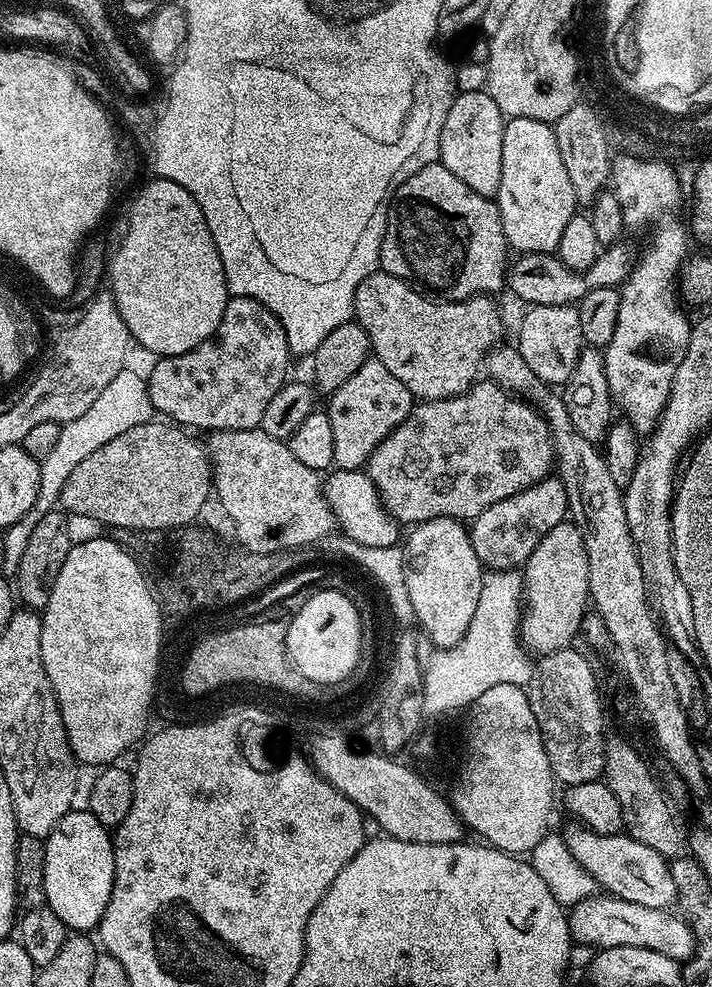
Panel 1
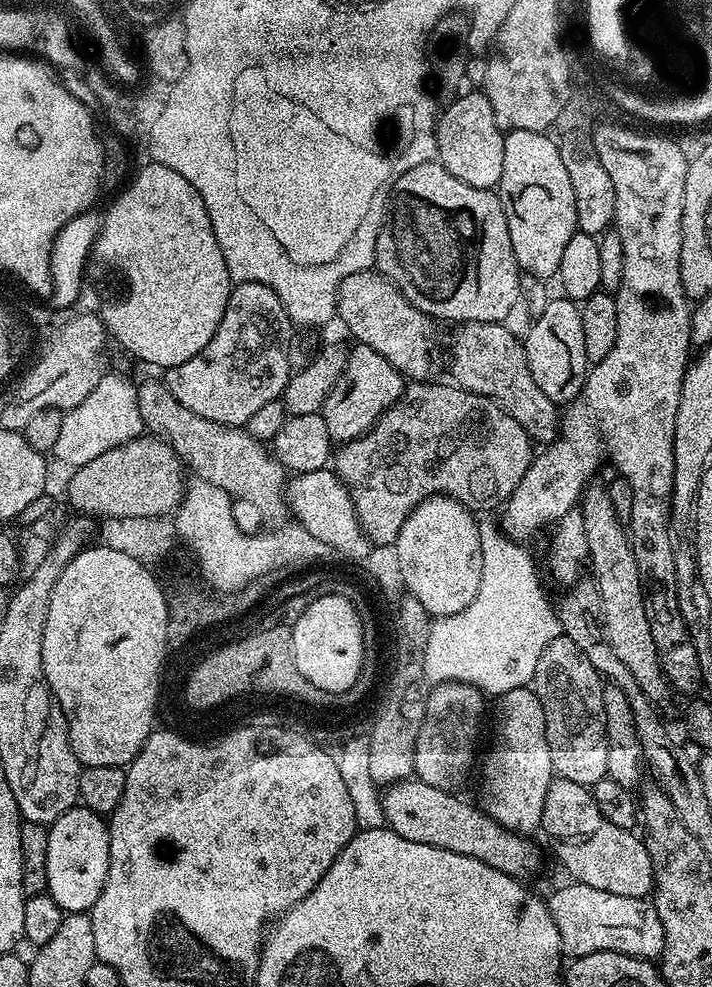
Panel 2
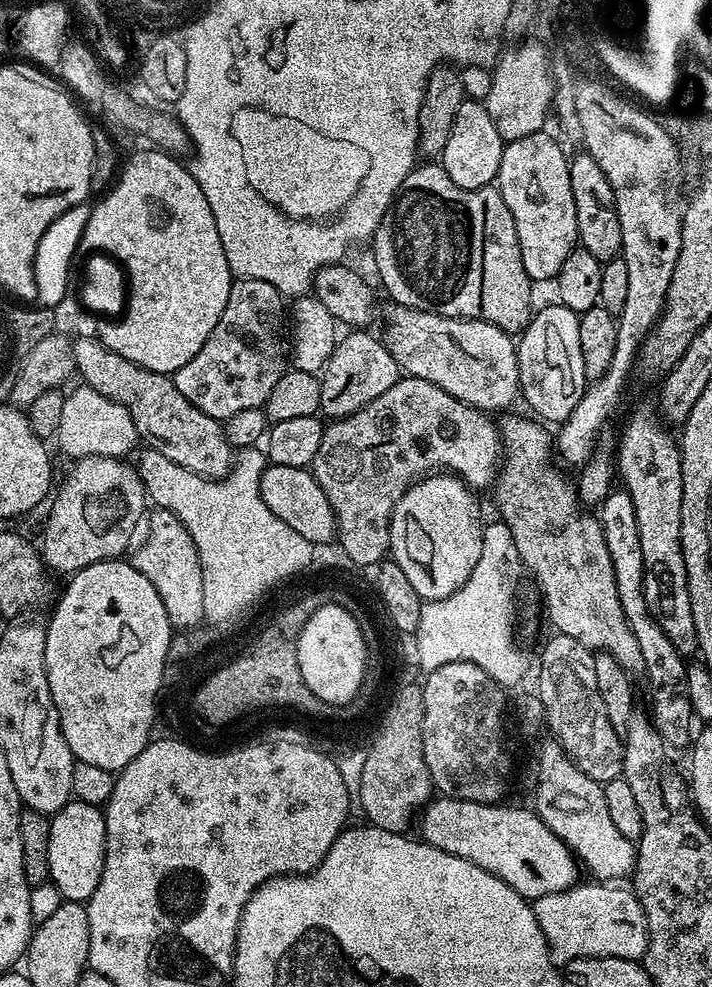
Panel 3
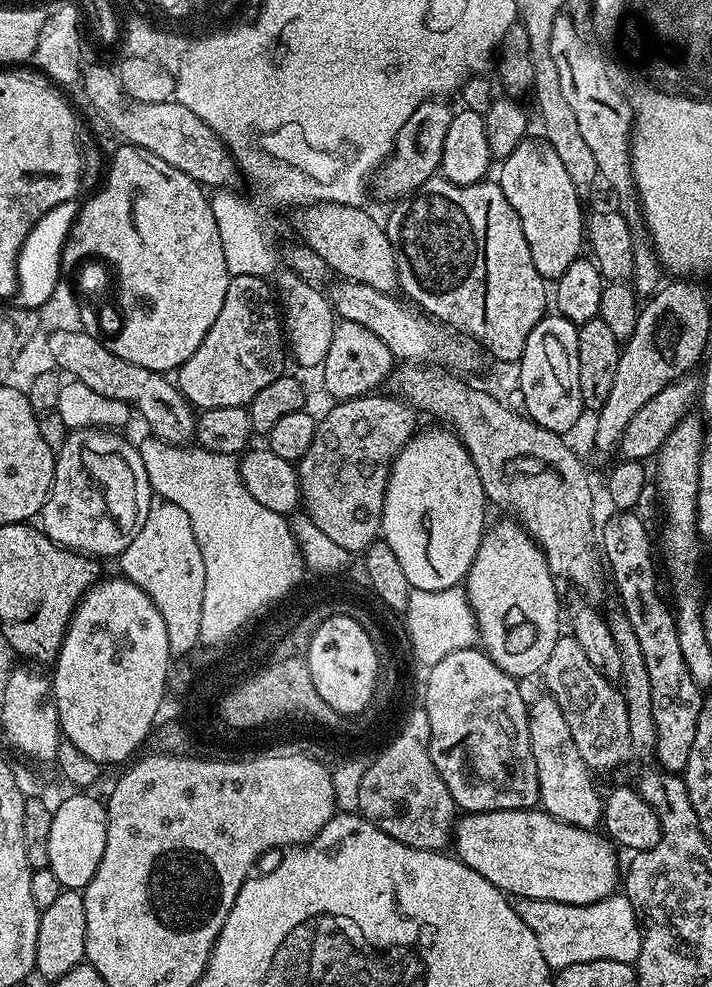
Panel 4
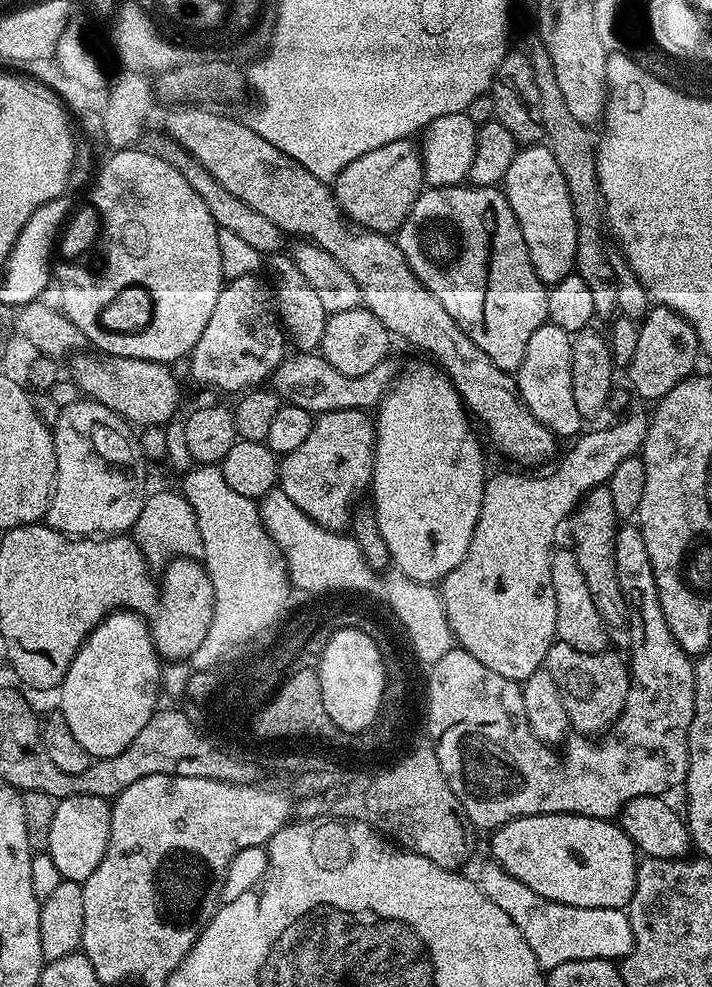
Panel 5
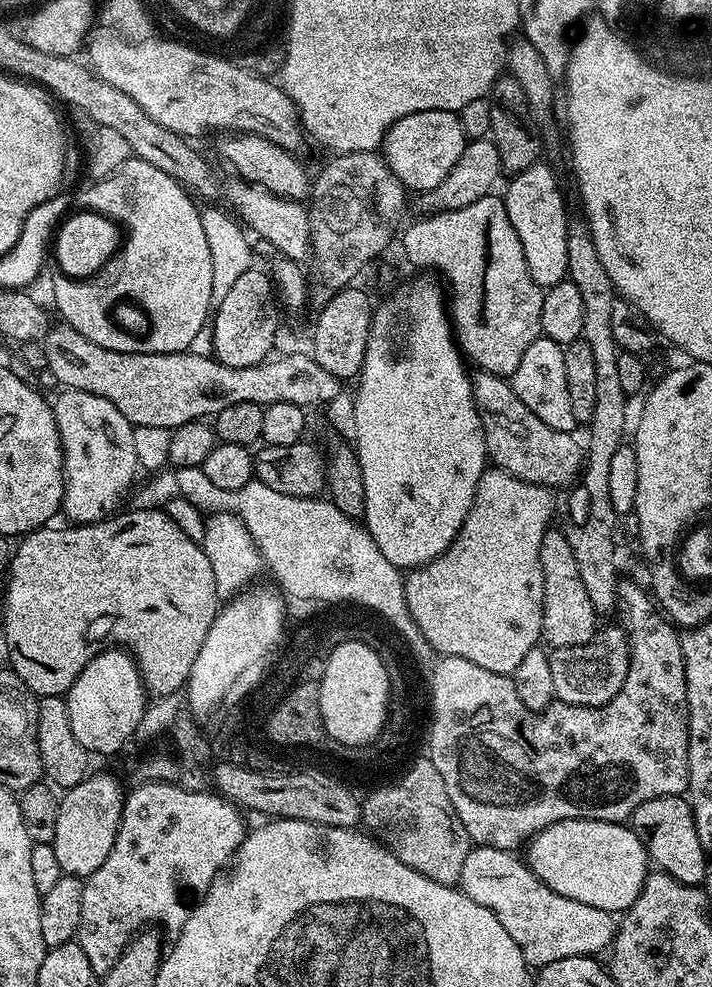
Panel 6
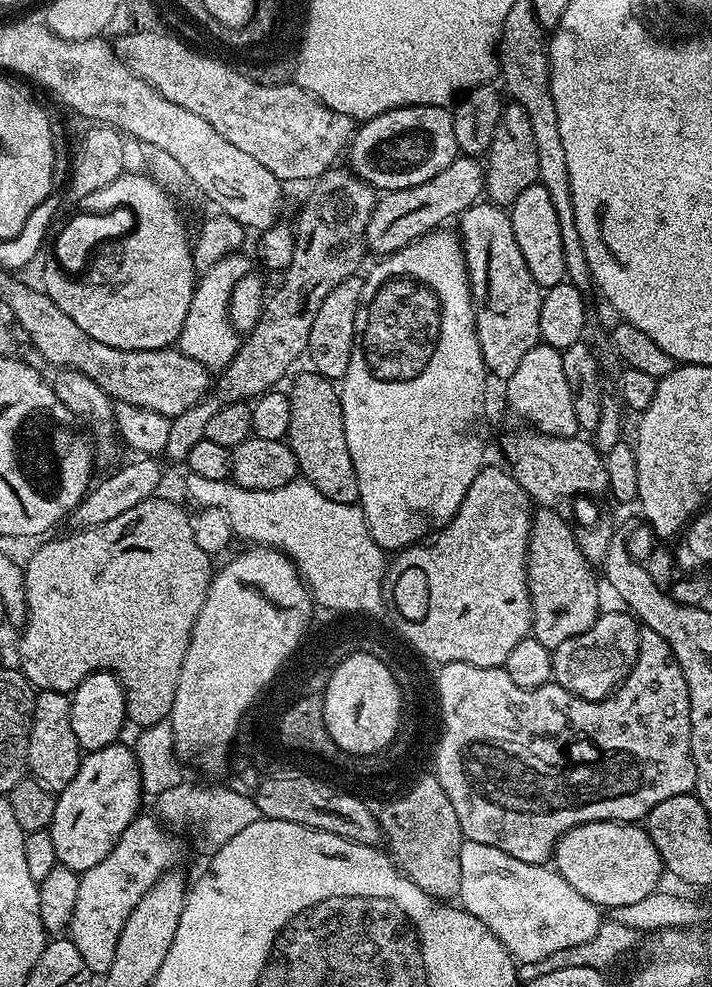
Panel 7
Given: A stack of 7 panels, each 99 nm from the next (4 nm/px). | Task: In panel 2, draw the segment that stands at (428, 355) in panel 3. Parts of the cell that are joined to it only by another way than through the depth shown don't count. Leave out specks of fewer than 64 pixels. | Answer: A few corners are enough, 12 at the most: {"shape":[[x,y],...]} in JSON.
{"shape":[[461,323],[451,379],[506,410],[537,445],[560,431],[507,323]]}

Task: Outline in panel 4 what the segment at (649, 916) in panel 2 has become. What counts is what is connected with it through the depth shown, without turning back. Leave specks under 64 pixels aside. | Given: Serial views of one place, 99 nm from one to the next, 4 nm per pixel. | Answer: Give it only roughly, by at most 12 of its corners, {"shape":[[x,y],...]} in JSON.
{"shape":[[623,894],[515,901],[549,968],[635,965],[642,929]]}

